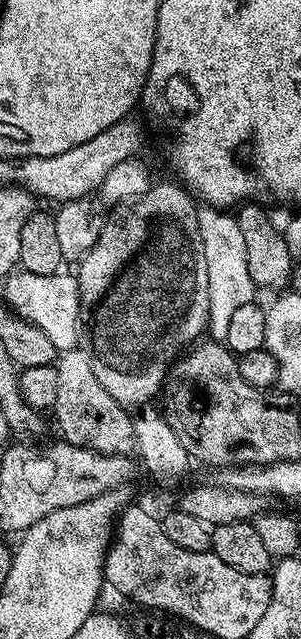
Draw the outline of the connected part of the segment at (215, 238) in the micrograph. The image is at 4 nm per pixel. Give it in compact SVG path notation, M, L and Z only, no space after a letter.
M202 206L197 212L199 237L203 241L203 257L207 261L207 289L209 290L208 334L214 340L223 341L231 316L242 305L254 302L255 284L251 269L247 267L247 248L243 242L243 229L239 229L236 214L225 209Z

